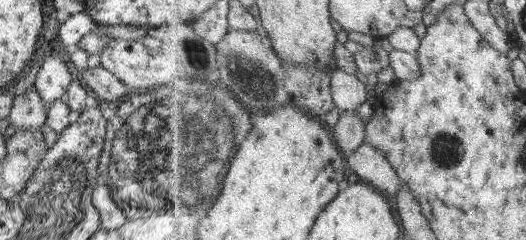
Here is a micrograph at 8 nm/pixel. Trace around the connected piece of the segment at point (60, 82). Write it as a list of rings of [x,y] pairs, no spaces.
[[[57,53],[44,56],[35,74],[33,86],[46,107],[54,100],[64,99],[70,80],[74,77],[69,74],[65,58]]]

